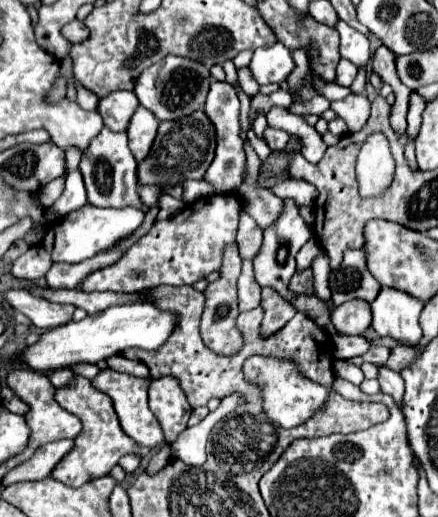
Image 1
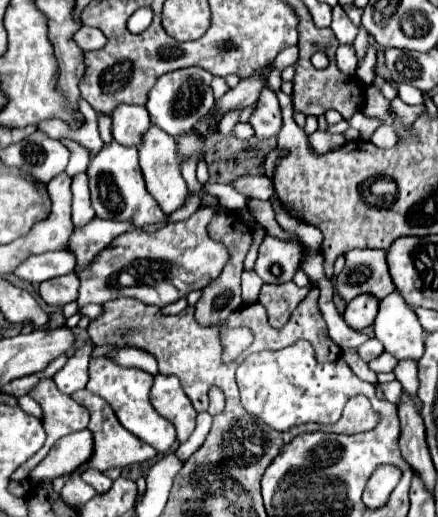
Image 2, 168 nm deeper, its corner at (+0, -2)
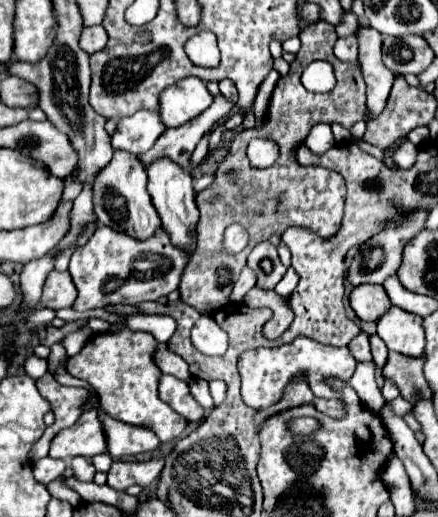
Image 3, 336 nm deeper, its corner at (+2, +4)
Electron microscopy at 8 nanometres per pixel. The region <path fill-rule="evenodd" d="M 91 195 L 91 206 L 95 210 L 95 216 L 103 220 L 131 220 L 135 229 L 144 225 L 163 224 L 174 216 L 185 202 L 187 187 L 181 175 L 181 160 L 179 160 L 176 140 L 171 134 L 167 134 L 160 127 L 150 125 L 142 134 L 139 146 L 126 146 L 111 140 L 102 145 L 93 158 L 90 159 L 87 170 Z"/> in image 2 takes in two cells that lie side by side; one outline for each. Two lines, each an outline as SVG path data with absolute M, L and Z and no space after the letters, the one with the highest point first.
M150 125L142 134L137 152L148 193L164 213L170 217L174 216L175 210L184 204L187 193L186 182L181 175L181 160L178 157L175 137L156 125Z
M114 139L105 143L90 159L85 173L89 180L91 206L98 219L116 221L129 219L133 221L135 229L147 224L163 224L171 219L148 193L139 165L137 146L126 146Z

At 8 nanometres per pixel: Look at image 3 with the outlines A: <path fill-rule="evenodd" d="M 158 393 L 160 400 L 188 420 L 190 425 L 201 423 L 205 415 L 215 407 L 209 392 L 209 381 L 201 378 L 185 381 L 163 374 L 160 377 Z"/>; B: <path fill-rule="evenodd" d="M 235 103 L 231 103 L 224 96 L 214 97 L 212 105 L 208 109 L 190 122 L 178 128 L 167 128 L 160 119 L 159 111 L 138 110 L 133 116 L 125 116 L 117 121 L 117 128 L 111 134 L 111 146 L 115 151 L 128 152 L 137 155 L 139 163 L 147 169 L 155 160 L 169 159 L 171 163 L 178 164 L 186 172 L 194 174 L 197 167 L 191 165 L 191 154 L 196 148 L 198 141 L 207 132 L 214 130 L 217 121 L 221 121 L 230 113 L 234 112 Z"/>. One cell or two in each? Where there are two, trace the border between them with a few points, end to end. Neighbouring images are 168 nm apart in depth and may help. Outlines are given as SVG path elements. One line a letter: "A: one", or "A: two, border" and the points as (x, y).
A: two, border (189, 381), (190, 392), (207, 412)
B: two, border (167, 129), (146, 151), (137, 155)

